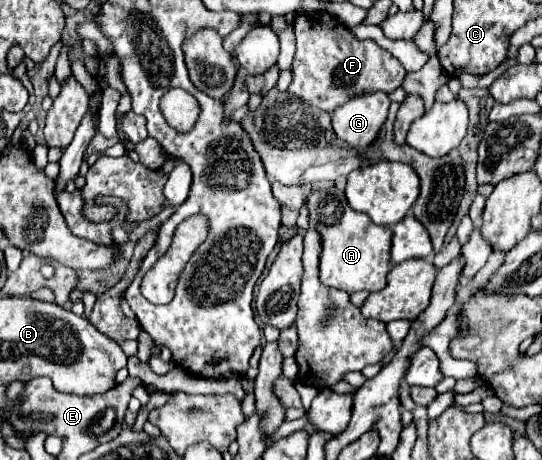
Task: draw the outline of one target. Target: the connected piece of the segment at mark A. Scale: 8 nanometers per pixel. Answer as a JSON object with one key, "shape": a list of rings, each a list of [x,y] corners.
{"shape":[[[343,186],[317,188],[307,198],[309,224],[321,234],[321,256],[319,256],[319,276],[325,286],[339,288],[345,292],[357,290],[383,290],[387,284],[387,272],[391,268],[391,228],[379,228],[371,224],[371,218],[355,212],[347,198]]]}

